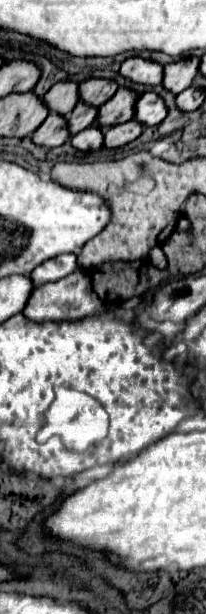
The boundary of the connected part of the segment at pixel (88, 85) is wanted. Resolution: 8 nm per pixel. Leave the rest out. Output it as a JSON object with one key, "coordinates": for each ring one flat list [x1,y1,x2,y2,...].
{"coordinates":[[90,79,84,81,78,87,80,93,80,103,90,105,90,107,100,107,104,105,114,93,116,93,116,83,114,81,106,81,106,79]]}

